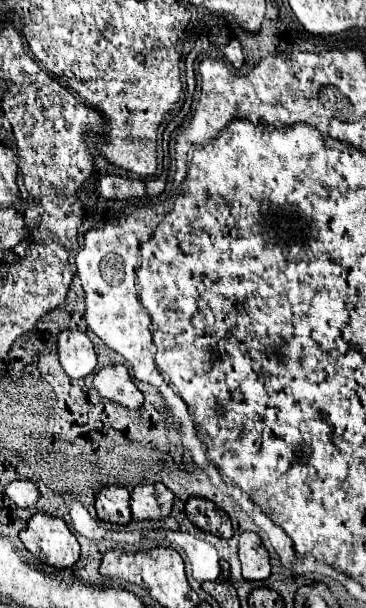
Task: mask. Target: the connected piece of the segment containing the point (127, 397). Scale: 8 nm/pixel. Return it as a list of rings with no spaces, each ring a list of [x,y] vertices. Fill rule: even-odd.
[[[123,364],[101,368],[95,374],[95,388],[101,396],[130,410],[138,410],[143,404],[143,394],[137,390]]]

